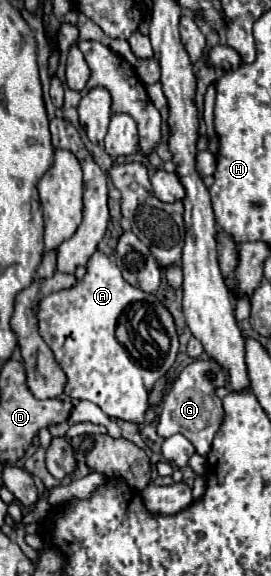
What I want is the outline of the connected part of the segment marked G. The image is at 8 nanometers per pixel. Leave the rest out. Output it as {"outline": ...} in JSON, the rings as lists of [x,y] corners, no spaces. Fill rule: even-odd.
{"outline":[[[196,358],[190,362],[174,380],[172,388],[168,390],[164,402],[162,402],[162,412],[158,420],[158,434],[162,438],[168,438],[172,434],[184,434],[192,444],[196,444],[196,452],[200,456],[206,456],[212,446],[212,438],[218,432],[222,420],[224,420],[224,410],[222,410],[222,400],[216,396],[216,388],[226,386],[230,380],[228,372],[220,372],[220,366],[214,360],[202,360]],[[212,370],[216,374],[214,382],[208,382],[206,372]]]}

